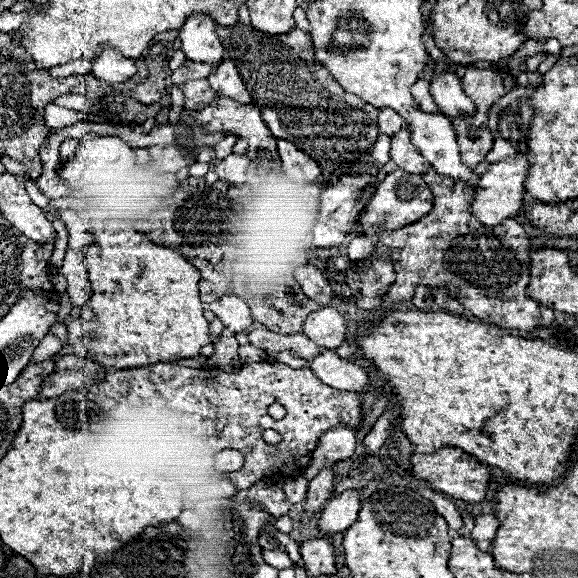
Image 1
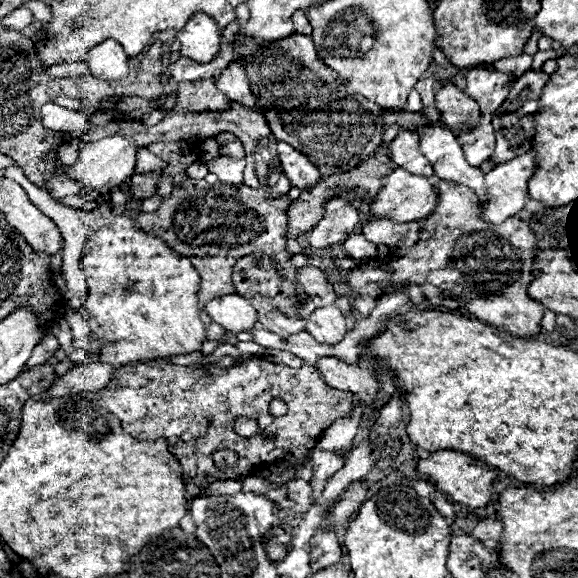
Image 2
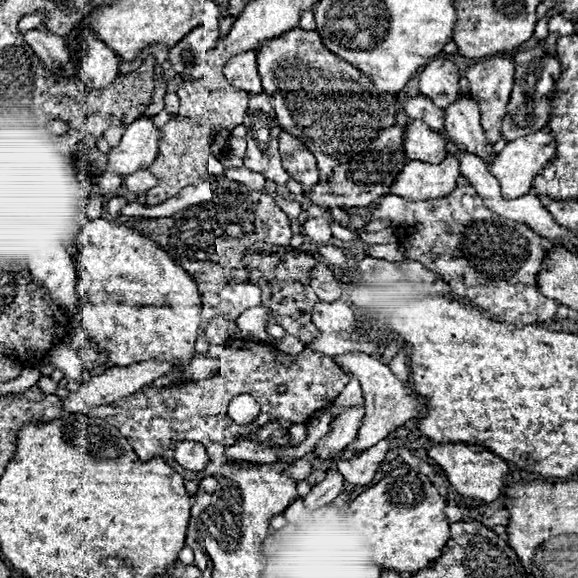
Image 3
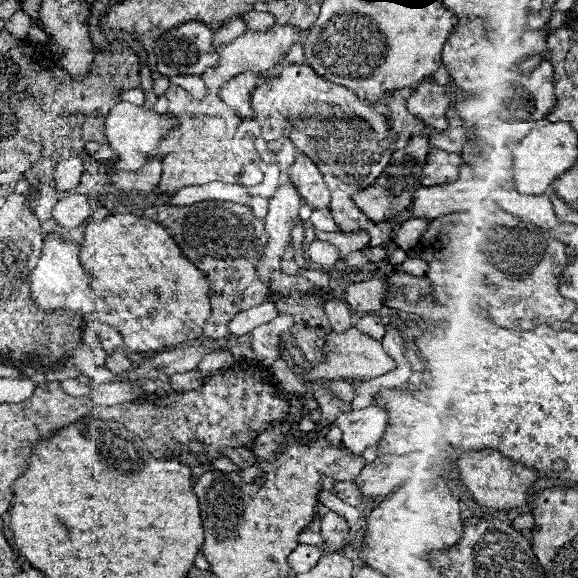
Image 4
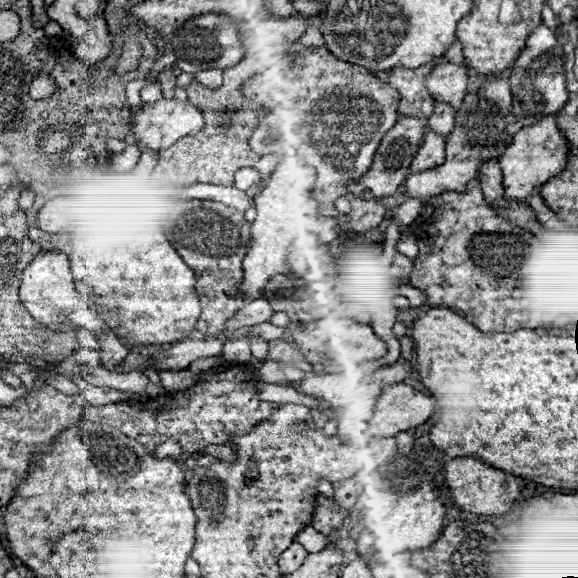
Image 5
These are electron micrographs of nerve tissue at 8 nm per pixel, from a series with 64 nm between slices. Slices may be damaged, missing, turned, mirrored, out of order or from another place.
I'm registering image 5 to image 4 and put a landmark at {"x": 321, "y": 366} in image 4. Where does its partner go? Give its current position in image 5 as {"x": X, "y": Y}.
{"x": 314, "y": 366}

